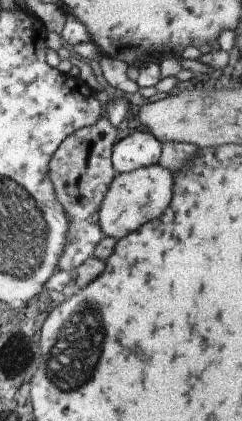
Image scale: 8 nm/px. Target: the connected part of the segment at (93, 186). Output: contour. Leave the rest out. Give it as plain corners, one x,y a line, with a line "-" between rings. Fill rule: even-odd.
99,117
93,127
83,127
67,135
49,159
49,179
53,183
57,201
69,219
67,243
61,251
61,257
57,259
59,270
69,272
81,267
81,263
92,257
93,249
105,237
105,233
99,229
98,215
101,201
115,176
110,155
116,133
117,128
108,119

